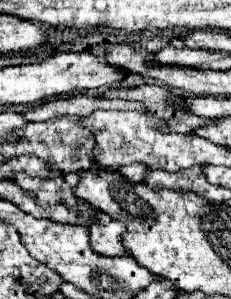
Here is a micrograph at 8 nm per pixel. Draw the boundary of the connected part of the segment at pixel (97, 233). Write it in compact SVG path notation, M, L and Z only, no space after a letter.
M108 220L104 224L94 224L90 228L90 244L96 252L104 256L122 256L130 254L122 244L122 236L126 232L126 224L120 220Z

